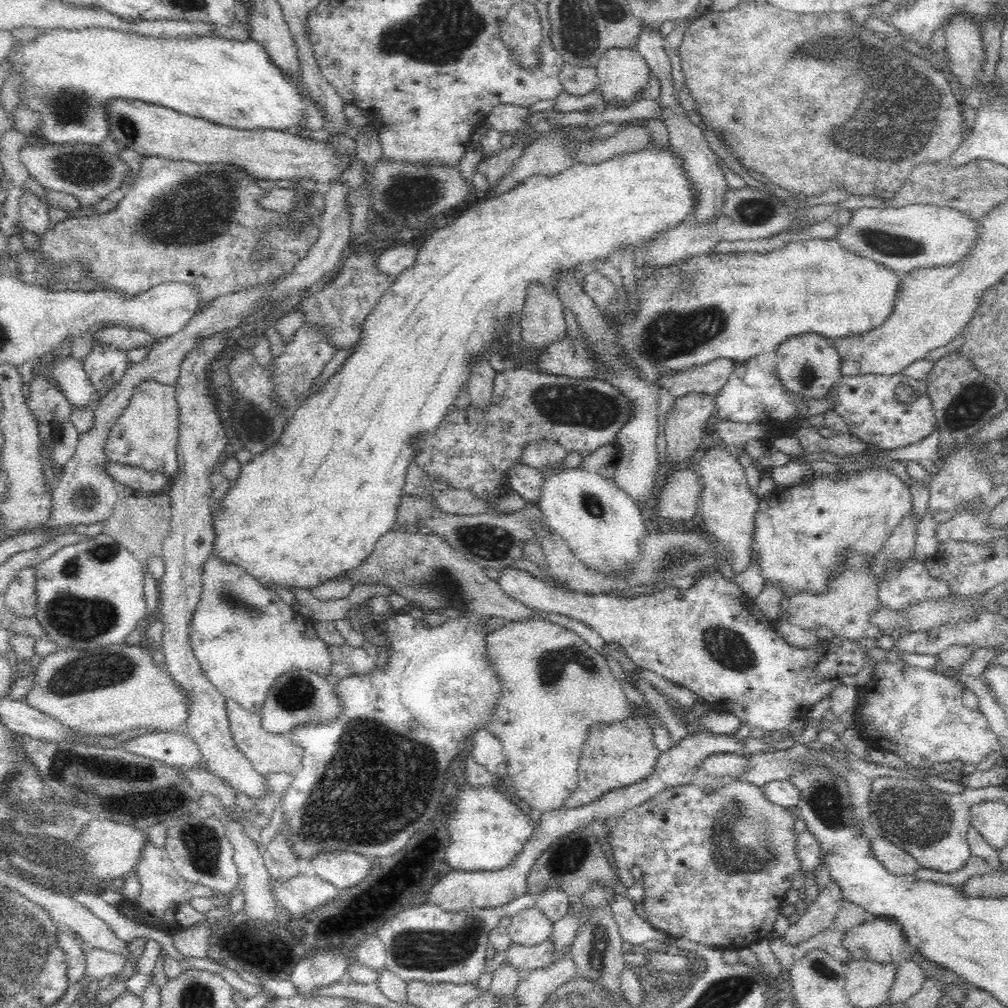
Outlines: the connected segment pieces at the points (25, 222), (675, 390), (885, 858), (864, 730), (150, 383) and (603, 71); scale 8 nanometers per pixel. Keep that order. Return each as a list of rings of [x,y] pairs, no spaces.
[[[26,190],[19,201],[18,223],[29,232],[43,234],[49,229],[48,204],[46,196],[39,198]]]
[[[716,358],[702,365],[692,365],[683,371],[659,377],[657,383],[668,389],[676,400],[688,394],[702,394],[716,397],[728,384],[728,378],[734,370],[734,361],[730,358]]]
[[[877,836],[873,838],[871,840],[871,849],[876,858],[890,872],[890,875],[914,875],[921,867],[913,856],[910,856],[884,837]]]
[[[884,660],[878,661],[872,674],[873,676],[871,681],[865,684],[866,692],[870,692],[870,696],[872,696],[872,698],[870,698],[870,700],[866,700],[866,696],[868,696],[868,694],[862,694],[862,705],[857,705],[854,709],[856,714],[856,730],[858,732],[858,737],[866,743],[868,748],[894,752],[910,764],[910,766],[915,766],[922,771],[931,771],[930,768],[934,762],[950,762],[952,760],[961,760],[965,766],[973,768],[980,764],[980,762],[982,762],[990,752],[992,754],[994,754],[994,752],[998,752],[998,754],[1002,755],[1002,746],[1000,745],[999,737],[992,732],[988,719],[986,719],[986,715],[984,715],[979,708],[970,709],[962,705],[965,693],[962,684],[956,683],[955,680],[952,680],[945,675],[937,674],[935,671],[906,665],[906,663],[900,660],[898,660],[896,664],[886,663]]]
[[[148,379],[135,388],[128,406],[122,411],[110,432],[104,453],[112,462],[172,475],[177,472],[176,447],[179,443],[179,403],[175,385]]]
[[[609,48],[599,58],[598,90],[601,101],[632,104],[646,89],[650,69],[636,48]]]

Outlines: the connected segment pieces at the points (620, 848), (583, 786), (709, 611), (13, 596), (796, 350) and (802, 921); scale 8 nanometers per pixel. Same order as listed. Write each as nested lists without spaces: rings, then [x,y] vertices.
[[[736,777],[719,780],[714,785],[714,790],[708,794],[704,793],[700,786],[701,784],[697,781],[693,781],[685,785],[665,788],[640,806],[624,812],[619,819],[613,822],[608,832],[608,841],[617,862],[617,873],[626,888],[633,887],[635,880],[630,870],[632,870],[632,866],[641,868],[642,887],[645,890],[641,903],[648,922],[658,931],[665,932],[670,937],[682,937],[708,947],[734,945],[737,949],[746,949],[760,939],[771,936],[772,932],[775,931],[774,924],[776,924],[776,918],[780,914],[784,896],[792,887],[789,879],[794,879],[801,872],[800,859],[796,855],[798,833],[794,832],[794,822],[797,821],[798,816],[793,808],[772,803],[762,791],[762,787],[736,779]]]
[[[634,710],[630,718],[620,721],[595,725],[589,731],[578,762],[578,784],[576,790],[564,801],[564,807],[573,809],[594,802],[608,791],[644,780],[655,769],[661,751],[654,746],[654,732],[647,724],[644,712]]]
[[[508,566],[500,571],[497,583],[505,594],[529,608],[564,615],[592,628],[605,643],[614,642],[622,647],[638,668],[648,669],[696,692],[699,700],[710,708],[735,714],[742,722],[742,732],[749,728],[759,728],[765,732],[789,730],[793,718],[806,717],[816,702],[824,700],[833,688],[841,684],[841,677],[856,675],[866,664],[868,650],[861,648],[859,641],[835,636],[811,648],[790,646],[773,630],[774,620],[764,616],[764,612],[754,605],[753,600],[745,597],[735,581],[722,576],[718,570],[696,576],[688,590],[664,588],[657,593],[627,599],[565,592],[526,570]]]
[[[36,567],[23,568],[5,593],[7,608],[18,618],[34,617],[36,614]]]
[[[798,334],[782,342],[772,358],[777,364],[778,377],[786,390],[802,399],[826,399],[841,378],[841,360],[835,346],[828,345],[822,334]]]
[[[831,881],[826,888],[817,891],[819,894],[814,902],[801,912],[799,921],[782,936],[787,944],[798,946],[833,926],[833,920],[842,908],[842,889],[838,882]]]

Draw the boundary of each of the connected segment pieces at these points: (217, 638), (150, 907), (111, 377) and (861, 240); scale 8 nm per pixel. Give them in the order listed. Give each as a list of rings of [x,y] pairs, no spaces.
[[[212,552],[205,560],[201,583],[202,598],[190,624],[190,643],[204,675],[226,699],[235,700],[244,710],[259,714],[268,690],[284,674],[301,669],[323,677],[331,674],[332,652],[330,646],[317,636],[314,621],[298,615],[276,592],[265,588],[242,567],[226,564]]]
[[[147,843],[139,856],[138,864],[135,866],[138,881],[140,881],[140,895],[135,900],[124,898],[120,913],[130,917],[144,925],[155,927],[167,932],[164,922],[164,912],[168,908],[175,910],[182,904],[188,904],[192,898],[212,898],[217,894],[210,888],[197,884],[188,883],[178,875],[172,859],[169,857],[165,847]]]
[[[93,344],[92,350],[83,360],[83,365],[99,396],[113,390],[125,375],[131,363],[126,354],[127,350],[120,350],[107,344]]]
[[[909,204],[903,207],[885,207],[885,208],[868,208],[862,207],[851,212],[850,219],[848,220],[848,224],[842,225],[841,223],[837,223],[836,219],[832,219],[835,221],[838,227],[838,234],[835,239],[840,242],[840,245],[844,247],[844,249],[856,254],[857,256],[862,256],[868,258],[869,260],[874,260],[879,264],[884,264],[889,269],[900,273],[901,275],[906,274],[908,272],[912,272],[916,269],[925,269],[932,268],[936,266],[954,266],[956,262],[960,262],[960,260],[964,260],[964,256],[968,256],[970,254],[970,250],[974,250],[974,246],[976,246],[975,240],[977,239],[977,221],[968,218],[968,215],[956,210],[955,208],[942,208],[940,206],[936,206],[934,204]]]

